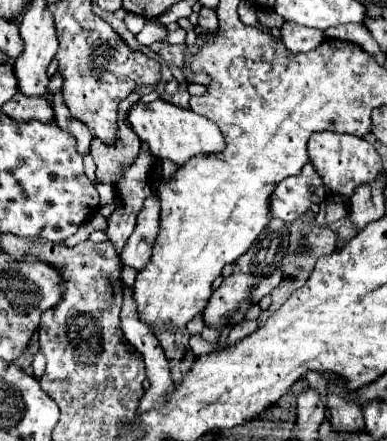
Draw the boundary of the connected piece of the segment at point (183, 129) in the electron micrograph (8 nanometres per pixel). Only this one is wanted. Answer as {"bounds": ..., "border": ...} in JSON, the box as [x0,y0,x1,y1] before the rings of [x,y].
{"bounds":[128,99,224,165],"border":[[[156,99],[152,103],[136,103],[128,111],[128,123],[132,125],[134,133],[150,145],[152,155],[158,155],[158,159],[170,159],[176,165],[186,163],[194,155],[208,155],[224,149],[224,137],[212,119],[194,113],[192,109],[176,107],[164,99]]]}

